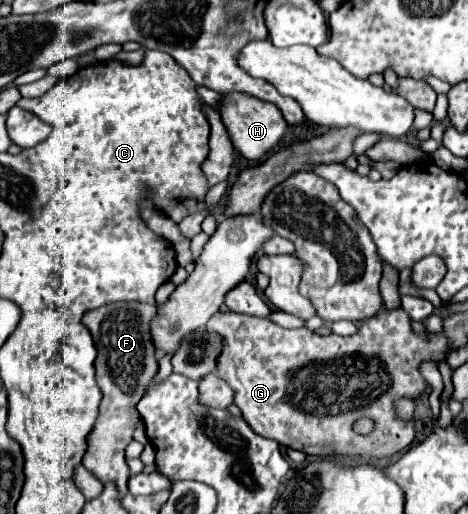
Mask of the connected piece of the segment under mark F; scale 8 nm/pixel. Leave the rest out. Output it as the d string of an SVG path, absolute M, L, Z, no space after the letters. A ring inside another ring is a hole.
M115 302L109 306L101 306L97 310L89 310L83 316L83 324L93 336L97 358L95 358L95 378L101 388L101 404L99 404L99 420L87 436L87 452L83 456L83 466L99 478L103 484L113 482L123 498L127 494L129 466L125 462L125 446L133 440L135 430L135 404L141 400L147 384L157 372L157 352L151 344L149 322L155 316L155 304L141 302Z

